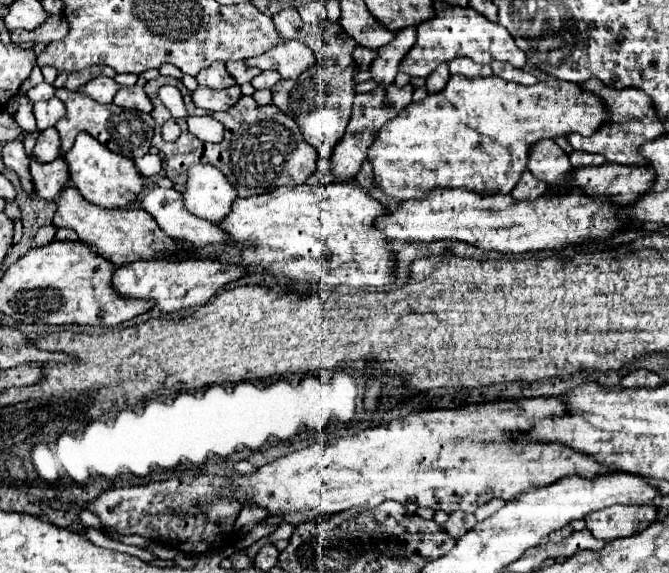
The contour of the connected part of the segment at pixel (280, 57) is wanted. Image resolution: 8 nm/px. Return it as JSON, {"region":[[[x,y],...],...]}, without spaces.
{"region":[[[286,40],[282,44],[276,44],[268,52],[246,60],[246,66],[256,66],[260,70],[276,70],[282,78],[294,78],[312,64],[312,50],[298,40]]]}

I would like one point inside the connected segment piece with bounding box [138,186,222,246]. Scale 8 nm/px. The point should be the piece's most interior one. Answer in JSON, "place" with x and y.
{"place":[165,206]}

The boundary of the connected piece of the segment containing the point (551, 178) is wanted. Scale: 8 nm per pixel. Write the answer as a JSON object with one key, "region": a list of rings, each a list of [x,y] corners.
{"region":[[[540,140],[530,146],[528,170],[548,184],[558,184],[566,180],[572,170],[568,154],[554,140]]]}

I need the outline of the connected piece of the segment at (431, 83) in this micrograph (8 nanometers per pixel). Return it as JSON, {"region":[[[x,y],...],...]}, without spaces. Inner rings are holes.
{"region":[[[440,64],[440,66],[438,66],[438,68],[436,68],[428,78],[426,78],[426,90],[428,90],[430,94],[434,94],[434,92],[442,90],[442,88],[446,86],[448,78],[450,78],[448,64]]]}

